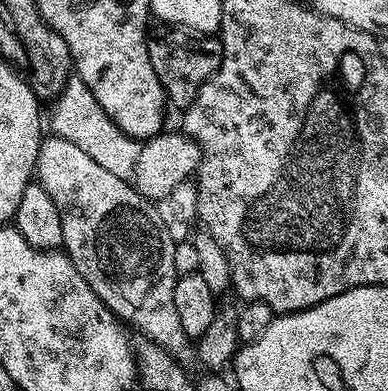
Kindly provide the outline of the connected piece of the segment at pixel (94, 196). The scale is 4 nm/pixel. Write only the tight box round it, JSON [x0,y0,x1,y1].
[36,137,196,361]

